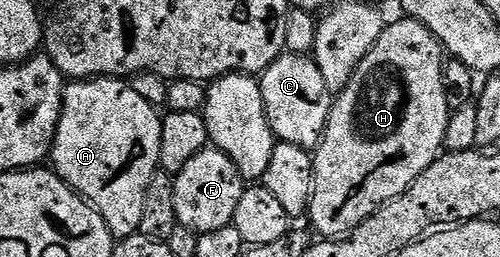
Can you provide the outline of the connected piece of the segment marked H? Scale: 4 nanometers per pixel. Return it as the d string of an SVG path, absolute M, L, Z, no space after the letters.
M401 19L383 27L373 50L366 55L365 60L378 62L374 64L374 72L365 73L361 81L358 101L354 104L354 117L349 121L348 142L328 144L328 137L323 135L322 143L312 152L315 155L314 164L307 149L275 143L268 168L262 175L261 183L280 201L280 206L284 206L291 218L304 215L310 204L310 220L314 223L313 231L318 231L319 237L341 238L353 232L356 225L364 223L381 204L408 191L414 179L428 170L431 162L438 159L443 151L442 143L450 128L451 99L444 81L444 49L419 20Z

